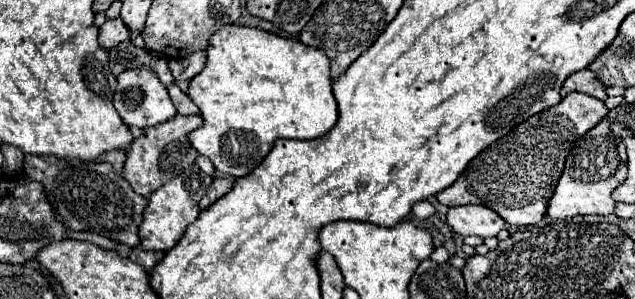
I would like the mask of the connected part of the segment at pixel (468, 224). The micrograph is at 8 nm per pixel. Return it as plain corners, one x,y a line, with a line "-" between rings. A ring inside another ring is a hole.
463,205
451,207
447,213
449,227
459,235
477,235
481,239
495,237
505,229
505,221
491,209
483,205

